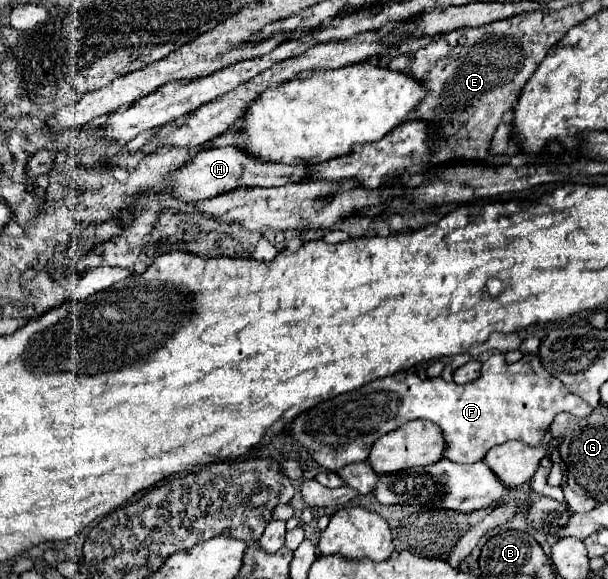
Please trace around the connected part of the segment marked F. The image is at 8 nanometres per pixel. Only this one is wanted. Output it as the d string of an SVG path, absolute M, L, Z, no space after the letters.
M491 354L483 362L481 376L469 384L459 386L455 382L445 382L443 378L421 380L413 370L403 370L309 408L291 422L289 434L307 434L315 438L307 446L311 458L325 470L335 472L351 462L365 462L379 436L409 420L423 418L443 428L447 440L445 458L459 464L473 464L479 462L489 448L507 440L539 446L551 420L561 412L588 416L592 411L585 400L571 394L561 380L555 380L555 376L539 364L539 356L527 354L511 364L509 370L503 354Z

